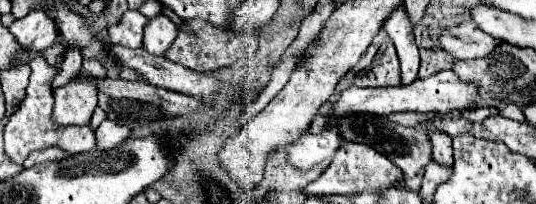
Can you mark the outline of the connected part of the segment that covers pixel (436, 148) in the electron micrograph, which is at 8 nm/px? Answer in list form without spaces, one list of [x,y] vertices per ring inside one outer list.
[[[433,130],[429,132],[429,140],[431,140],[431,146],[433,146],[433,158],[437,162],[443,162],[443,164],[451,164],[451,136],[449,134],[443,134],[439,130]]]

